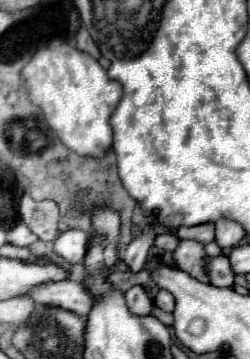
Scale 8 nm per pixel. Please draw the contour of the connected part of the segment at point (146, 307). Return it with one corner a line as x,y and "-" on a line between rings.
134,285
130,291
126,291
126,305
132,315
136,317
146,317
152,313
152,301
148,293
142,289
142,285

